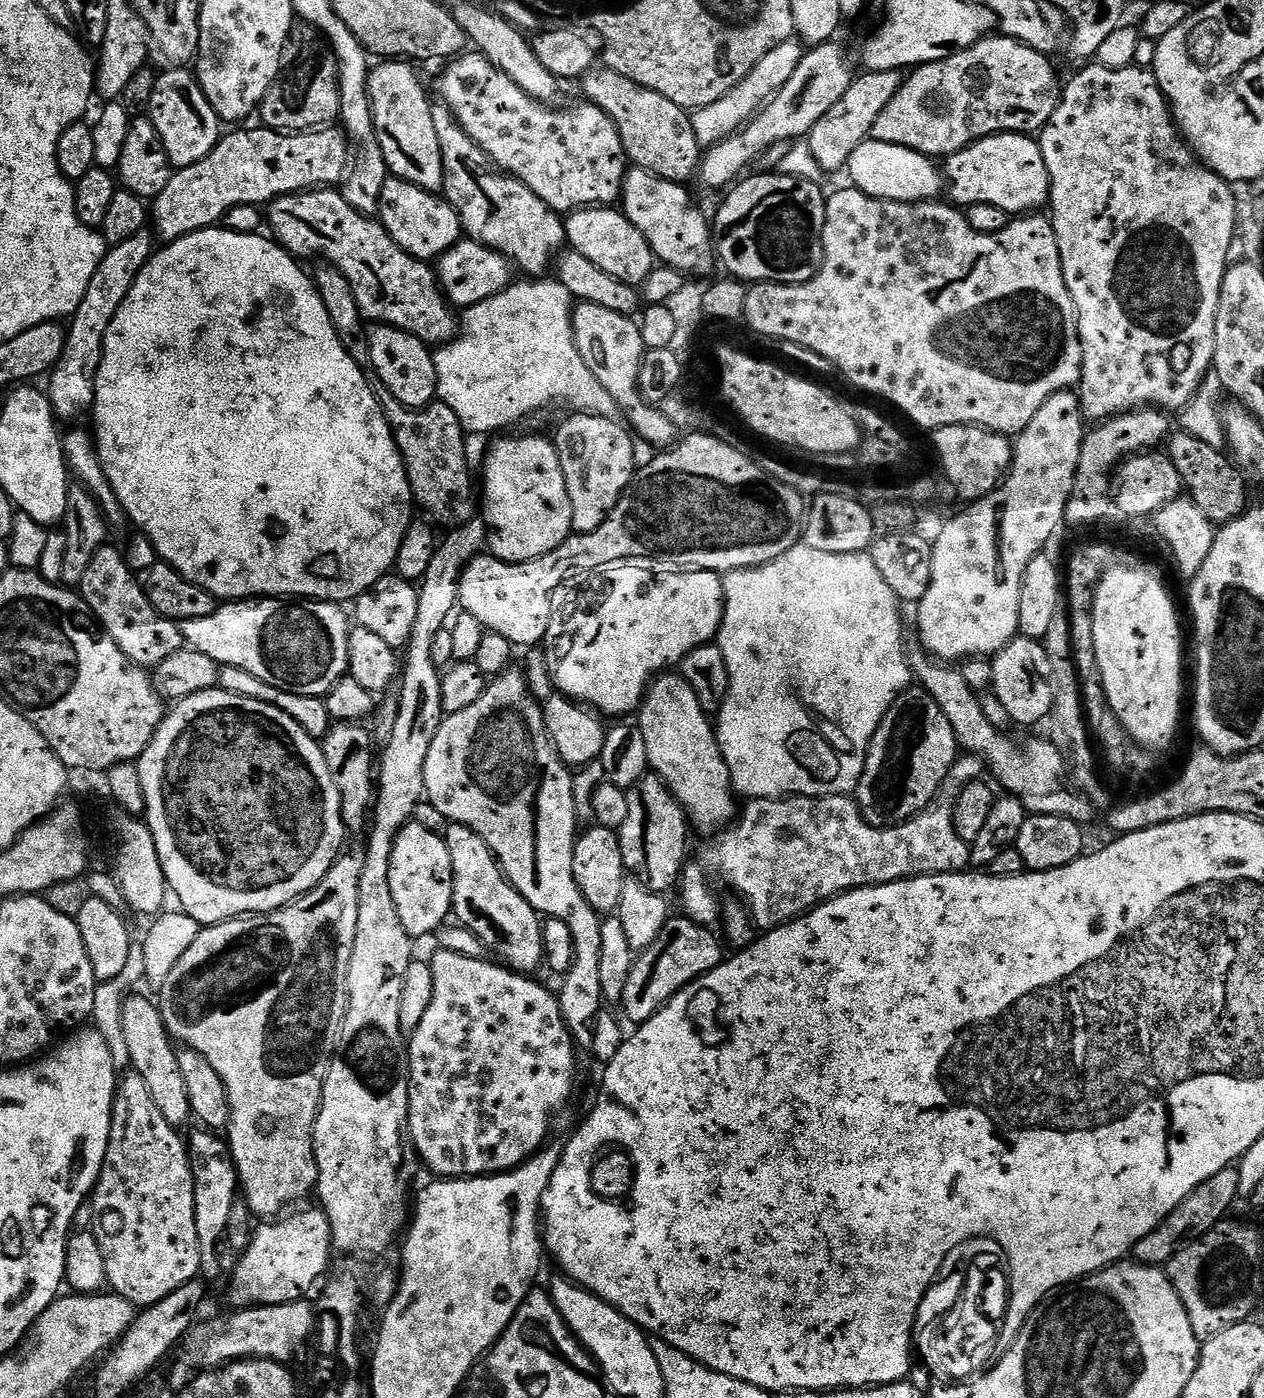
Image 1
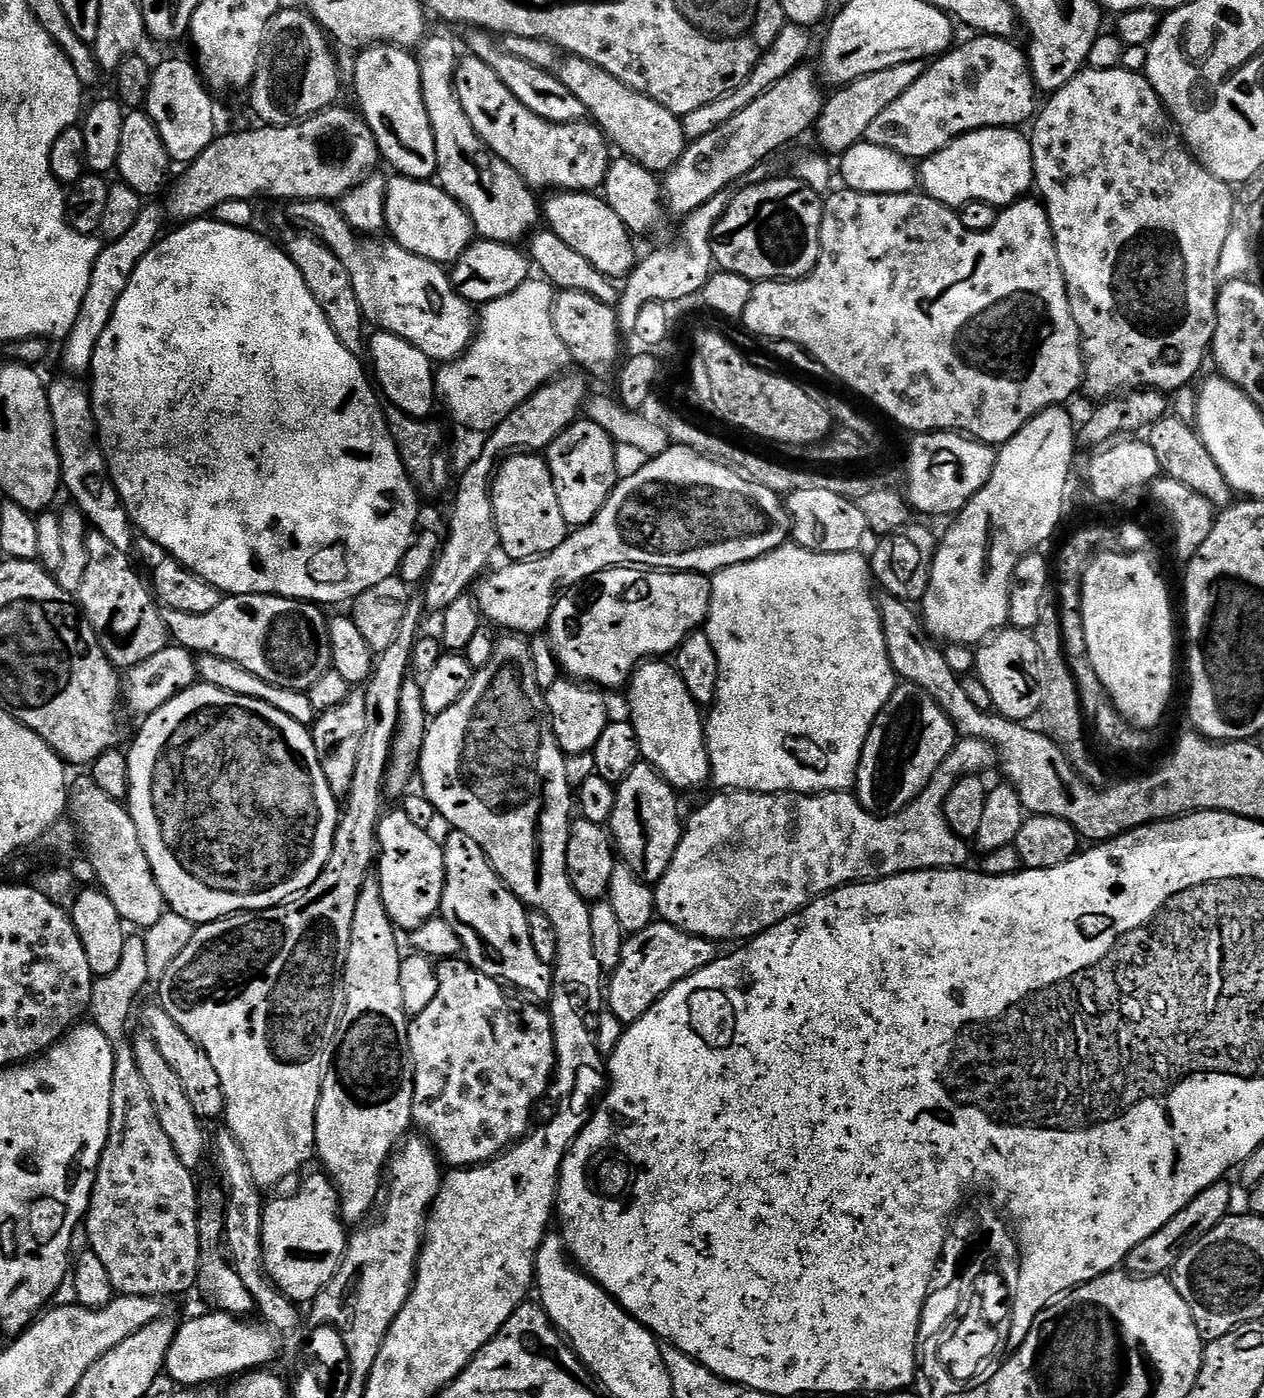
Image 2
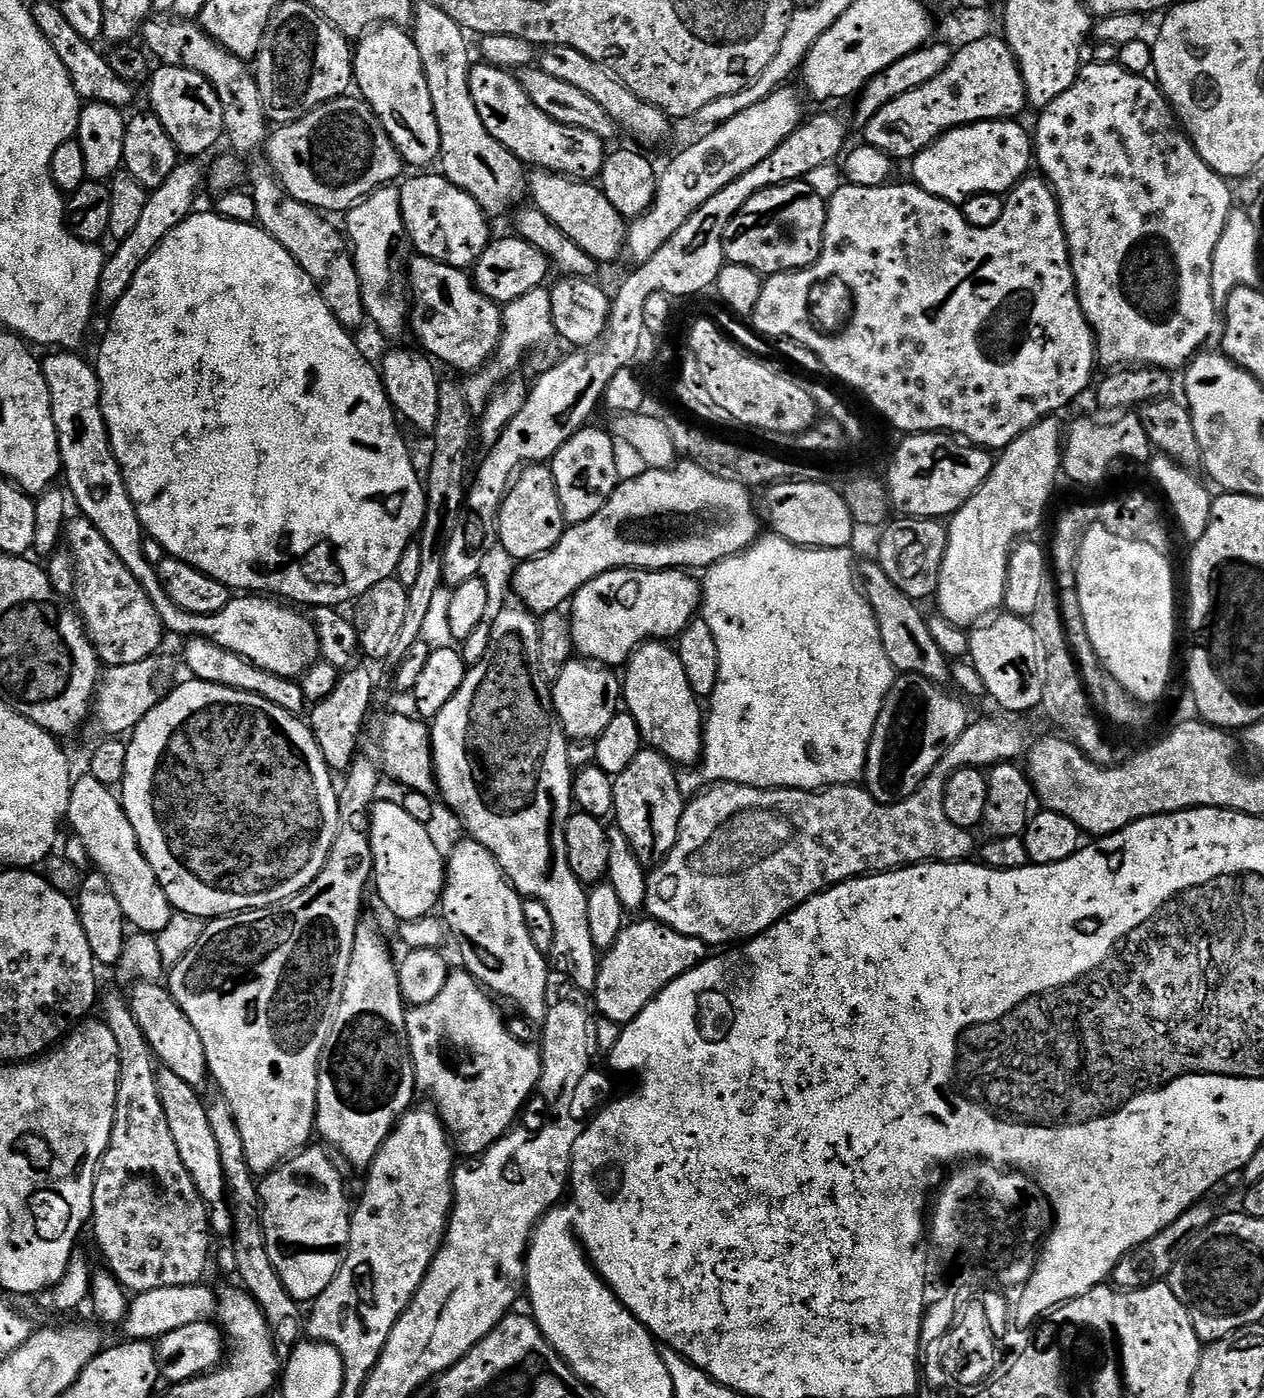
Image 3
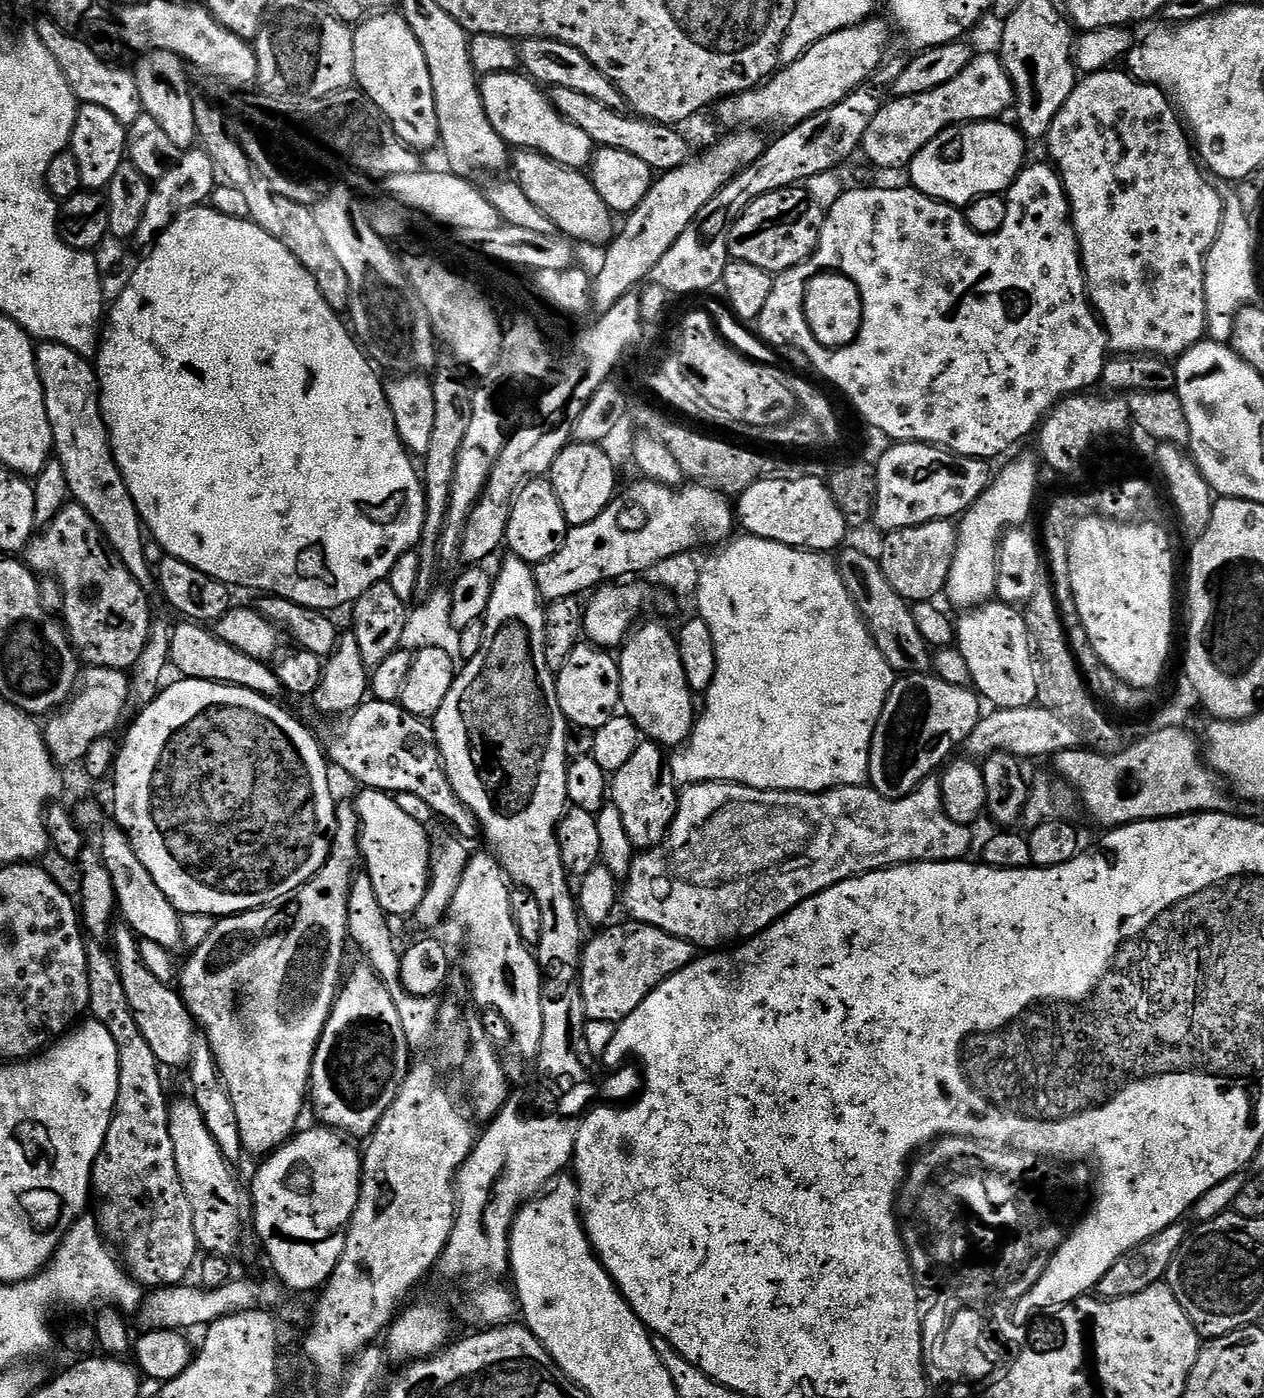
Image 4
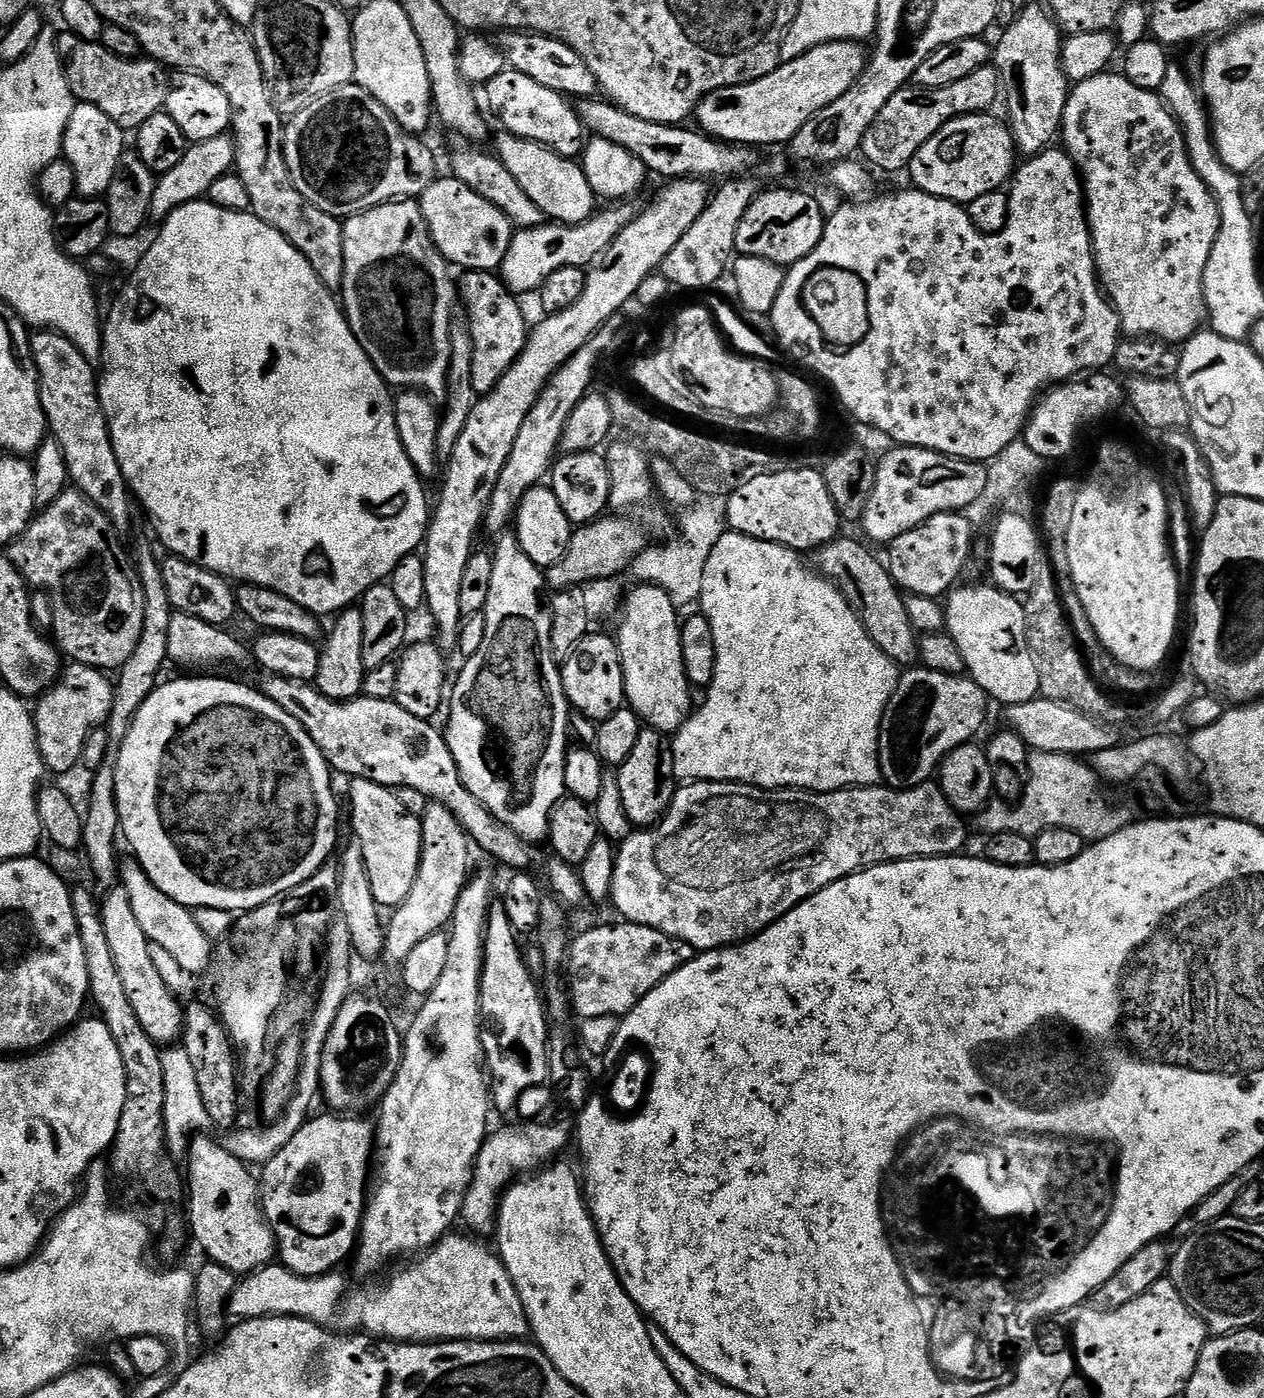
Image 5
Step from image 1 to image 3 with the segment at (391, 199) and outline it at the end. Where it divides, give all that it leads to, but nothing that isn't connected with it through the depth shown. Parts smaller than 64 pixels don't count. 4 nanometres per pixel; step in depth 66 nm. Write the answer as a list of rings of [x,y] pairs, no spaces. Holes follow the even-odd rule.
[[[412,174],[408,181],[405,179],[399,185],[408,243],[421,256],[452,268],[471,269],[490,243],[489,217],[472,195],[451,184],[444,175],[428,175],[432,174]]]

